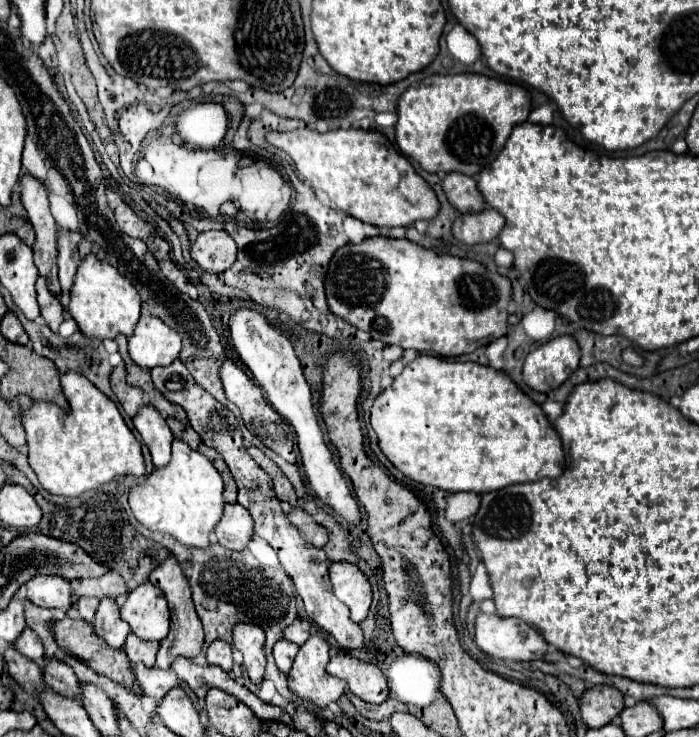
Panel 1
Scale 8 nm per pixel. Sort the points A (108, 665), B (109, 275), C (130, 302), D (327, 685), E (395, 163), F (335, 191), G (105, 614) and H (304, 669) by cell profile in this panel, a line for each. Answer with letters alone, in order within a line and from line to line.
A
B C
D H
E F
G

